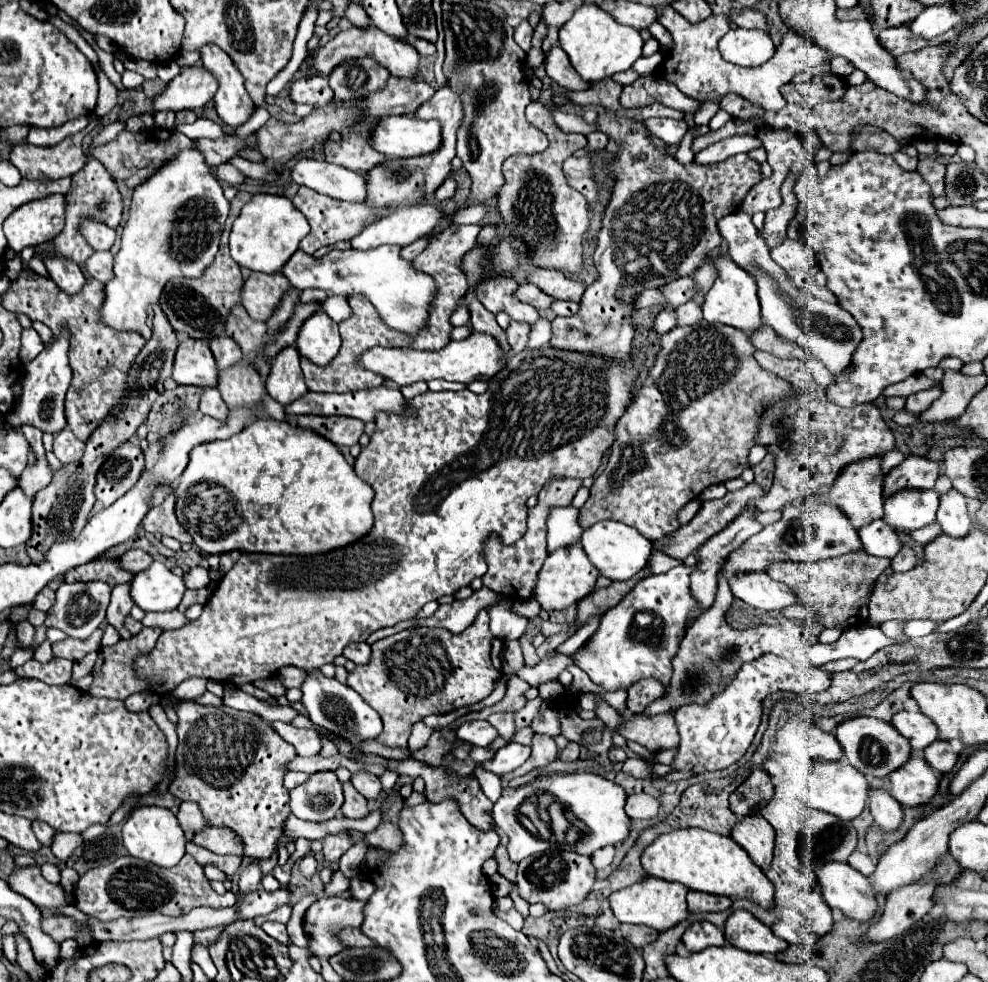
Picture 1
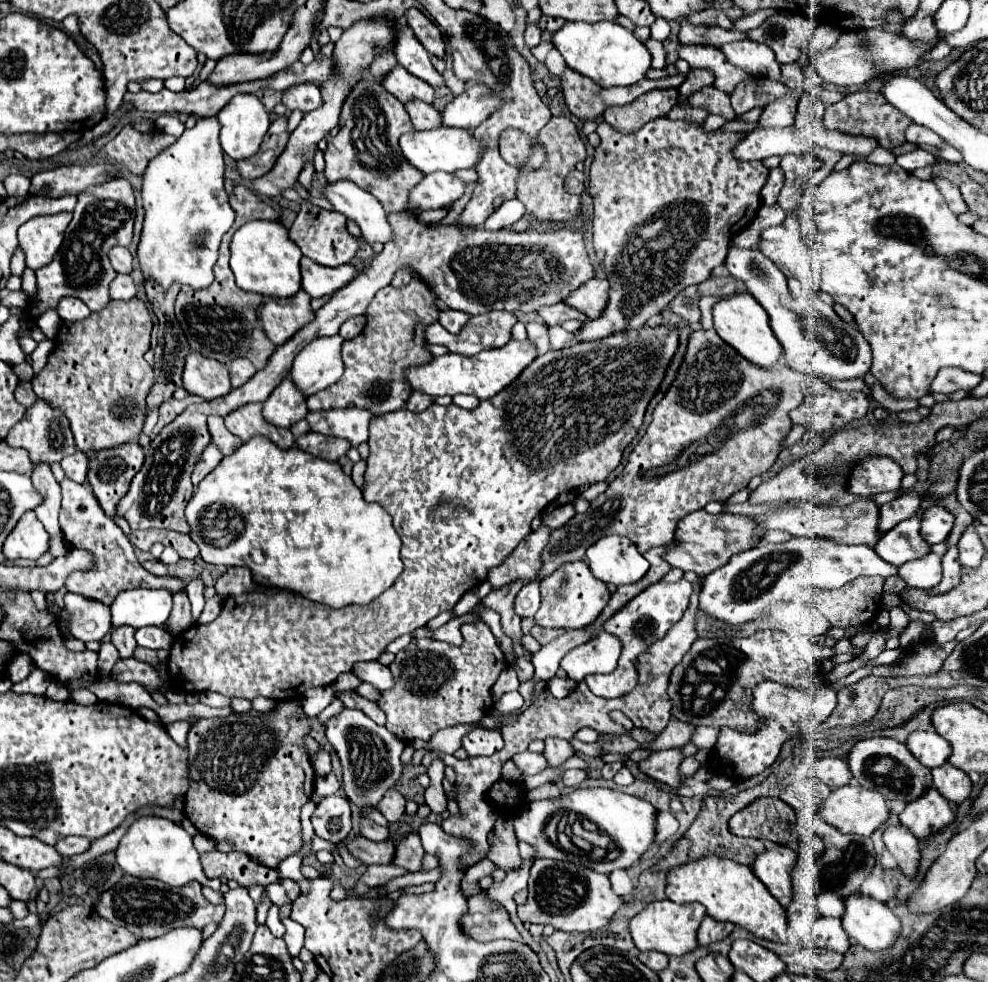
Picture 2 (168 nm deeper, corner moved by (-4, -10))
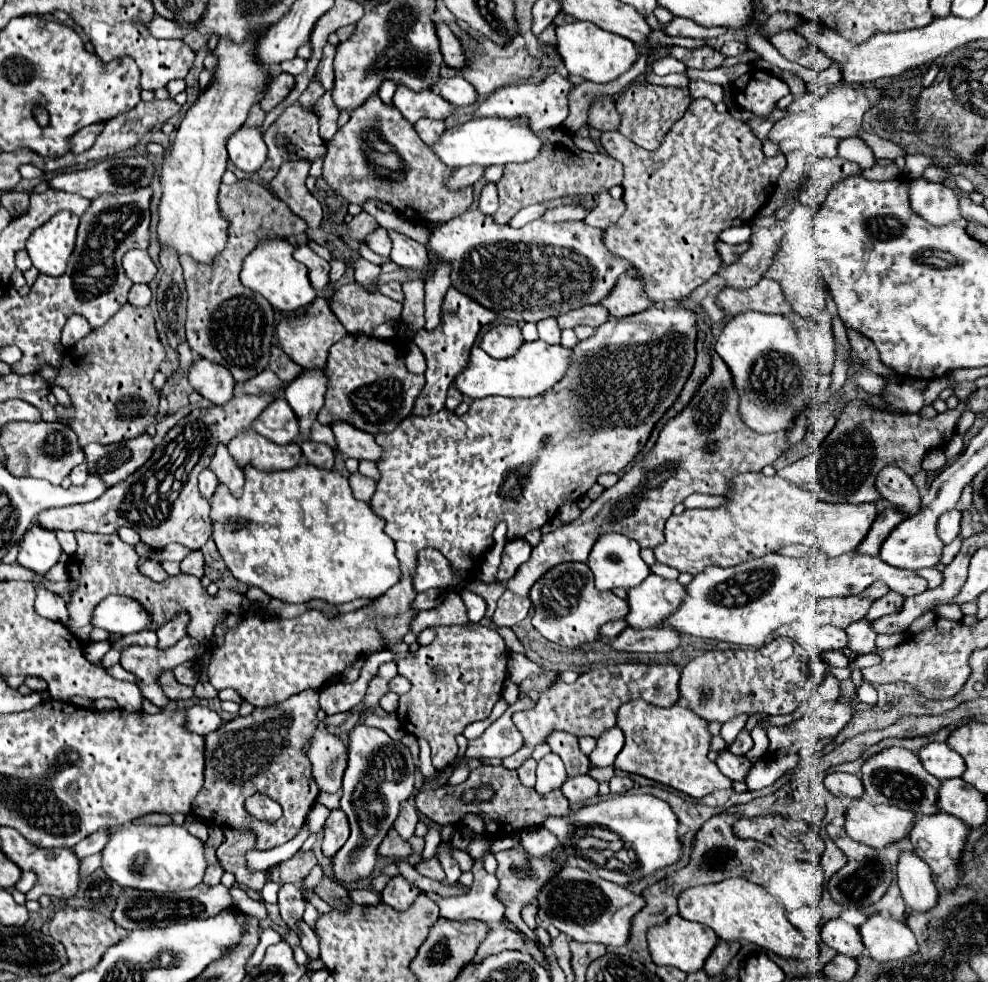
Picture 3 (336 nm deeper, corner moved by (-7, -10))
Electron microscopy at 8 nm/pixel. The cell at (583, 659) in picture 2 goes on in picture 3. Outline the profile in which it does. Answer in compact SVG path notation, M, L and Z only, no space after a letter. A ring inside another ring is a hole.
M647 628L647 630L633 630L621 632L621 636L611 640L615 650L623 652L673 652L681 646L681 636L673 628Z

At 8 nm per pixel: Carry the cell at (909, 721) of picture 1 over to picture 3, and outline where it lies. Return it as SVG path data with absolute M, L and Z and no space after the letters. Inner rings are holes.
M931 742L919 752L923 768L933 774L937 780L961 778L965 772L965 762L961 754L953 752L945 742Z

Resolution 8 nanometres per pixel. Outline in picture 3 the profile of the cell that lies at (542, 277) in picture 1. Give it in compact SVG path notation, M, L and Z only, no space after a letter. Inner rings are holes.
M631 270L619 280L617 288L613 288L613 296L609 296L609 300L603 300L601 304L609 310L611 316L623 318L651 308L653 300L645 294L643 282L639 280L637 272Z

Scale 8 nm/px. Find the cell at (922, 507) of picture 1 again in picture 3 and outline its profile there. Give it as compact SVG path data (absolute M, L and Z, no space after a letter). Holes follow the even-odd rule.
M957 508L945 512L939 516L939 522L937 522L937 532L939 532L939 538L949 544L953 542L957 536L959 536L959 524L961 524L961 512Z

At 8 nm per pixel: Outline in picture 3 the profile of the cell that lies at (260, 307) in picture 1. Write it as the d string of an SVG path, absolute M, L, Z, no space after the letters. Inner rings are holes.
M317 298L303 314L281 318L279 324L277 324L277 336L279 336L279 344L281 344L283 352L295 364L303 366L305 370L317 370L317 368L323 368L327 364L329 348L335 342L339 342L341 338L345 338L347 330L337 320L337 316L331 312L331 308L325 302L325 298Z

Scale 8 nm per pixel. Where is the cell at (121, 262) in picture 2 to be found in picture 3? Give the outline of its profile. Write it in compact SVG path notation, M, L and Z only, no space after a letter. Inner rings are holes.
M145 250L127 252L123 256L123 268L127 278L135 284L149 284L157 274L157 266L153 264L151 256Z

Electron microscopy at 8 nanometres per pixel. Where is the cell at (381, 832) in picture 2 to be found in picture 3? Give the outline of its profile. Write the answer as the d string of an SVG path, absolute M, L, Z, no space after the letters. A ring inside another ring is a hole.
M389 830L389 836L385 836L385 840L379 846L379 854L389 858L407 858L411 854L411 846L409 842L401 840L397 830Z

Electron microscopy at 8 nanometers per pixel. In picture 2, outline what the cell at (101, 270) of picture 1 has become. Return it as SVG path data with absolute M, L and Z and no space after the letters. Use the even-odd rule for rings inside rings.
M116 274L110 282L110 298L112 300L130 300L136 294L136 286L128 274Z

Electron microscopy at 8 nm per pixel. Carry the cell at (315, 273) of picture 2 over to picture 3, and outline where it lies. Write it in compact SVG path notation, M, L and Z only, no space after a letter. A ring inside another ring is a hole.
M307 244L295 248L293 258L297 262L303 262L307 266L309 280L311 280L311 284L313 284L315 290L325 290L329 286L329 268L331 268L329 262L323 260L323 258L319 258Z

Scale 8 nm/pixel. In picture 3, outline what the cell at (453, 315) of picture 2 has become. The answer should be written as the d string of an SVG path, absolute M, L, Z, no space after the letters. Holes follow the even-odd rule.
M451 286L447 290L445 300L443 300L443 306L441 306L441 326L435 332L419 330L417 336L415 336L415 344L425 354L425 360L427 360L427 370L425 370L427 384L421 390L419 398L415 400L415 406L413 406L413 414L415 416L435 414L435 412L439 412L445 406L447 390L453 384L455 376L461 372L461 368L467 366L471 346L475 344L475 338L477 338L479 330L483 326L491 324L495 318L497 318L495 312L487 310L485 306L481 306L473 298L469 298L467 294L459 292L457 288Z

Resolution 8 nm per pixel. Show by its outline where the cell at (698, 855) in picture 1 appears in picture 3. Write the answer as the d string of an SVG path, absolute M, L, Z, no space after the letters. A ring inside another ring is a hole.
M741 878L685 890L679 896L679 916L713 928L721 940L741 942L741 944L749 942L781 958L813 962L819 956L817 944L805 942L805 936L785 918L783 908L777 904L777 900L769 892L765 892L765 888Z

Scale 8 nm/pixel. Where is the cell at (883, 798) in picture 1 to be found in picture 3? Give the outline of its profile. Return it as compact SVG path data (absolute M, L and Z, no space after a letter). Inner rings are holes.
M905 852L899 858L897 866L897 878L903 902L915 910L915 912L929 912L937 906L937 888L933 882L933 876L929 872L929 866L921 862L919 856L913 852Z

